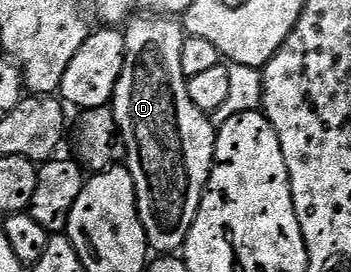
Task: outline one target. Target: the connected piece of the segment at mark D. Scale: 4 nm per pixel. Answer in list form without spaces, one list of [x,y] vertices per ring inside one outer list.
[[[137,16],[124,27],[123,33],[125,35],[125,63],[111,99],[111,109],[122,139],[125,141],[124,157],[127,159],[127,169],[131,172],[131,180],[135,180],[139,220],[143,220],[143,232],[147,232],[150,251],[161,256],[169,256],[184,247],[187,236],[191,232],[191,224],[195,224],[195,216],[199,212],[201,197],[205,191],[205,186],[209,182],[209,173],[213,170],[213,153],[217,143],[217,130],[211,121],[210,115],[203,113],[199,108],[195,108],[195,104],[191,104],[191,96],[187,96],[187,79],[181,63],[181,53],[183,52],[183,44],[187,35],[182,23],[169,16]]]

